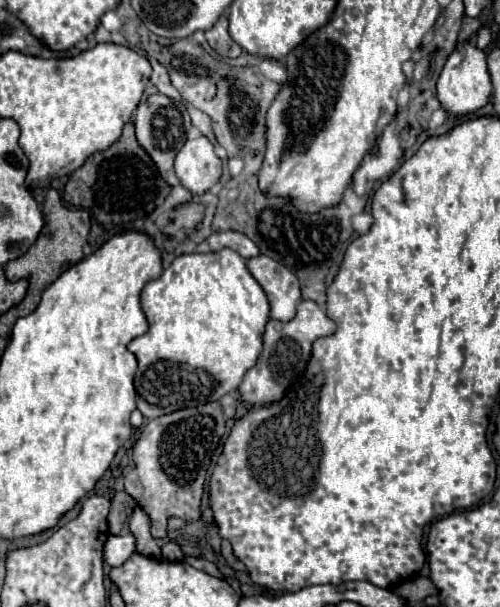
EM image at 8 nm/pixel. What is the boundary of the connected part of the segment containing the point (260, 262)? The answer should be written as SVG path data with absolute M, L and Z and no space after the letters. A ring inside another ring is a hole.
M265 255L247 259L247 269L251 271L251 275L261 285L261 289L269 299L271 319L281 321L293 319L297 301L301 299L297 277L287 267Z

